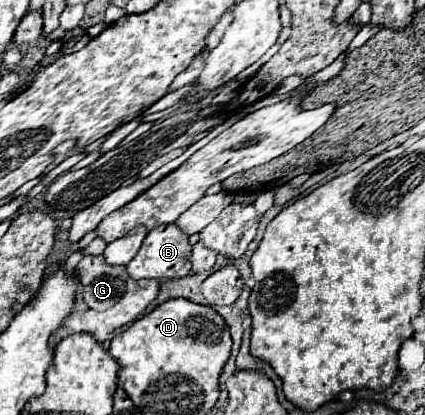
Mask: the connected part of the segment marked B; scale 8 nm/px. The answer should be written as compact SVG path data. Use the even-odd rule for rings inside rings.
M175 223L159 225L149 231L139 253L129 261L127 273L133 279L157 279L157 281L185 277L191 273L191 249L193 249L193 245L189 243L189 235L183 233Z

